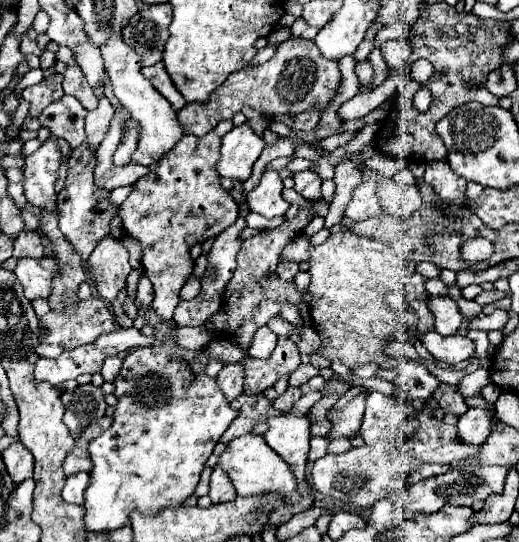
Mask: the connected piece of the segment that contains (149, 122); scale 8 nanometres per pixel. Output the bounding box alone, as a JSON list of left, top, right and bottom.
[101,34,185,166]

